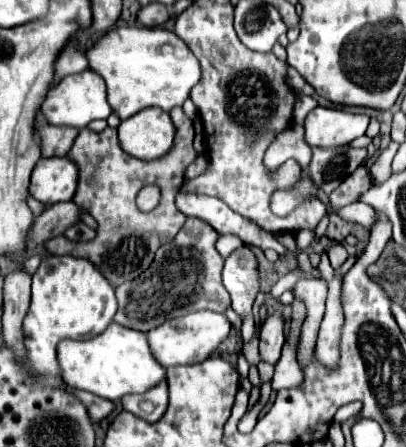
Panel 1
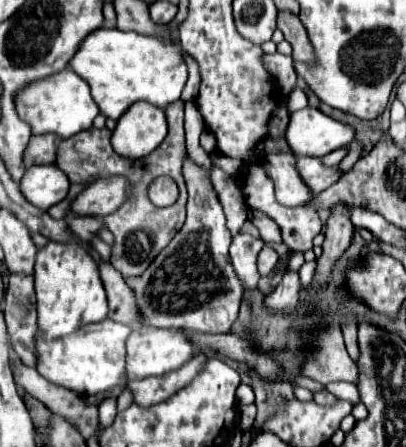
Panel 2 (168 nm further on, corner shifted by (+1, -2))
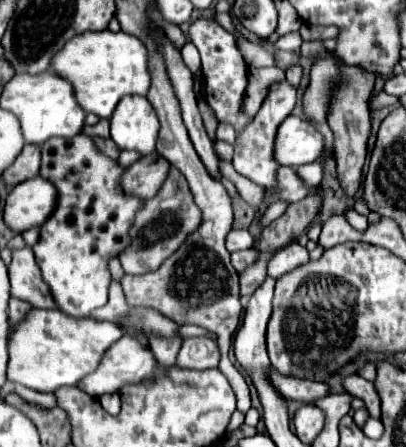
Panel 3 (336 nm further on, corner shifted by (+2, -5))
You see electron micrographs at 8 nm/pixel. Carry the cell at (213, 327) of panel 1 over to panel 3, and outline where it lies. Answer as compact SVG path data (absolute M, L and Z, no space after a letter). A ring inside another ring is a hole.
M122 336L118 342L114 342L100 358L100 364L98 368L88 374L86 378L82 378L82 382L78 382L78 388L84 390L86 394L90 394L92 398L98 398L102 394L112 394L112 392L118 392L122 386L128 386L128 384L134 384L134 382L142 382L146 380L150 374L152 374L152 368L154 368L154 354L144 348L140 342L132 340L130 336Z

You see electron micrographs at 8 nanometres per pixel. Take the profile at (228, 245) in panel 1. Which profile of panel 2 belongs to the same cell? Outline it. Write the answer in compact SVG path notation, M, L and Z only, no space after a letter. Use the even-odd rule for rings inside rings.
M215 167L211 171L211 181L227 217L227 229L231 229L231 235L235 237L241 233L241 227L247 221L247 209L243 207L243 197L239 197L239 187L235 187L235 179L231 175Z

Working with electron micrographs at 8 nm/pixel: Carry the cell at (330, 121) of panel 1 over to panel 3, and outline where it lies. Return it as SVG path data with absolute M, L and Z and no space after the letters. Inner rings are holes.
M288 116L286 122L278 126L274 140L274 160L280 166L298 168L302 164L316 162L322 150L322 136L306 118Z

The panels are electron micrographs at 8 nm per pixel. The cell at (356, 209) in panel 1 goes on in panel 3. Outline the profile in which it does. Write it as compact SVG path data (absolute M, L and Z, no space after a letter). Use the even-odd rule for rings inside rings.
M280 80L274 82L262 102L262 108L258 110L258 114L252 118L250 126L246 126L236 139L232 164L236 168L236 172L240 172L242 176L248 176L252 182L270 188L276 182L276 168L278 164L274 162L274 138L276 138L276 130L280 126L280 122L292 112L292 108L296 106L296 88L288 82L288 80Z

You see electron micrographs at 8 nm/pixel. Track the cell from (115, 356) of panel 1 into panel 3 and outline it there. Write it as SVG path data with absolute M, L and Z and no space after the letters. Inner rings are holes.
M32 308L22 320L10 324L6 380L38 392L56 392L60 386L76 386L86 374L94 372L106 348L120 336L122 330L112 322L96 322L92 318L78 320L58 310Z

